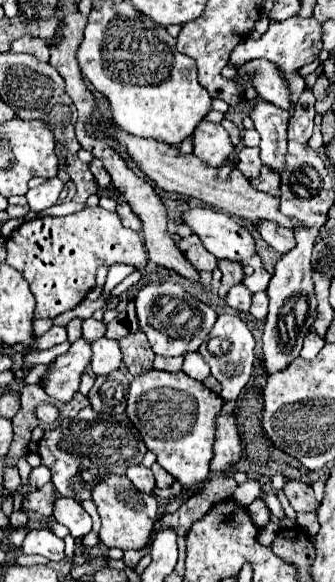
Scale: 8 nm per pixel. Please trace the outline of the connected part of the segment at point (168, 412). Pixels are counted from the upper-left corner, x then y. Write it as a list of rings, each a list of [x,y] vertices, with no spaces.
[[[152,369],[134,377],[130,383],[126,415],[140,431],[146,447],[158,457],[158,463],[184,487],[192,487],[208,479],[216,433],[214,419],[220,407],[220,395],[206,389],[200,381],[190,379],[186,373]]]

